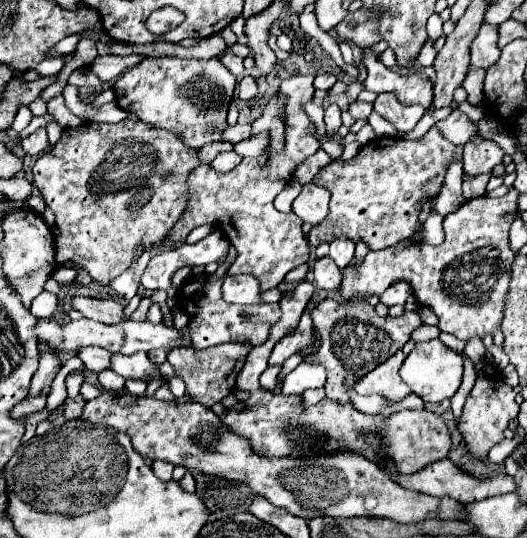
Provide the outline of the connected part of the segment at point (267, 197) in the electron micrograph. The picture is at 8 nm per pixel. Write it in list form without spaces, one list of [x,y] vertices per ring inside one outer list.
[[[291,76],[281,82],[279,94],[289,102],[285,104],[285,142],[283,150],[275,150],[271,144],[257,158],[243,158],[231,172],[219,174],[209,164],[193,170],[189,176],[189,204],[181,220],[171,228],[169,242],[185,242],[187,234],[203,224],[213,224],[229,238],[237,250],[237,258],[227,274],[255,274],[261,290],[271,290],[281,284],[283,276],[309,260],[309,244],[301,232],[299,218],[295,214],[281,214],[275,210],[275,196],[287,186],[293,170],[319,150],[319,142],[313,136],[313,122],[305,114],[303,106],[313,98],[313,76]]]

